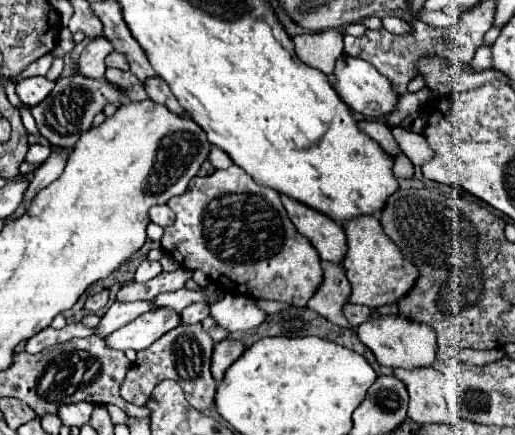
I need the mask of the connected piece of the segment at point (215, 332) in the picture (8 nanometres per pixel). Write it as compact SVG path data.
M206 317L206 319L202 321L202 329L214 339L214 343L224 341L224 339L228 337L228 331L222 331L222 327L218 327L218 325L214 323L214 319L210 319L210 317Z

